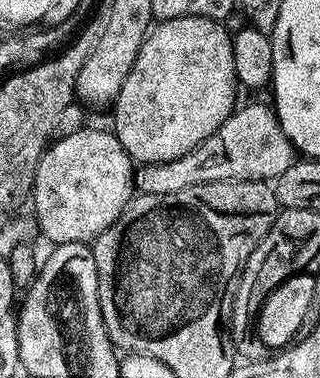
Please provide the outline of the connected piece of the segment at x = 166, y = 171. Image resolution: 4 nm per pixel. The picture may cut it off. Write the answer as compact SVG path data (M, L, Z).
M269 104L246 105L235 108L228 120L218 129L216 141L222 144L218 157L206 161L205 144L171 161L151 165L139 164L134 170L134 187L138 193L148 195L172 195L184 187L203 185L206 181L265 181L277 179L293 165L296 150L284 135L278 122L278 114Z

